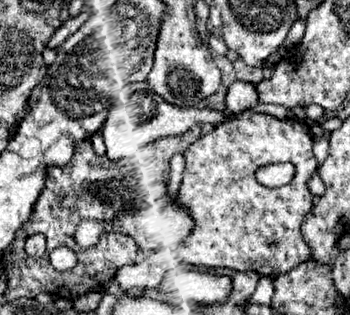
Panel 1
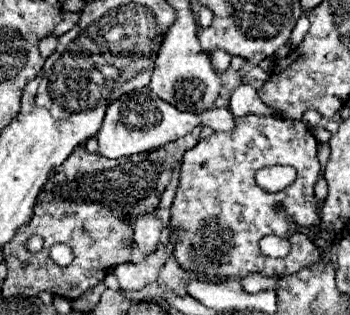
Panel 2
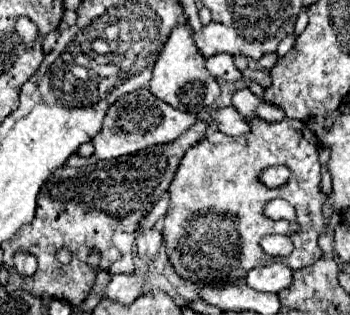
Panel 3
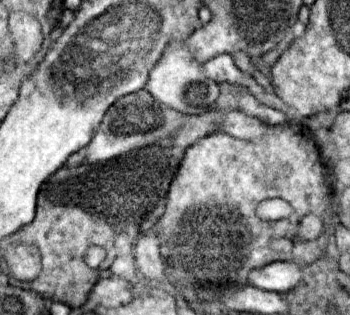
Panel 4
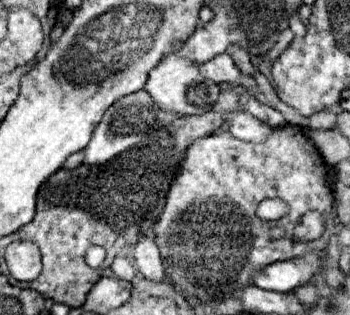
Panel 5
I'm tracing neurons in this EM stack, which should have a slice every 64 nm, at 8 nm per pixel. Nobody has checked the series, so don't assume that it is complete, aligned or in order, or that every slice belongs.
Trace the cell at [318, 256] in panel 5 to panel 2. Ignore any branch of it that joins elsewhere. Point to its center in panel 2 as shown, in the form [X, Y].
[254, 284]

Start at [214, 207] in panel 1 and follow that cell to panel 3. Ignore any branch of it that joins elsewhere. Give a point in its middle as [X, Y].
[215, 223]

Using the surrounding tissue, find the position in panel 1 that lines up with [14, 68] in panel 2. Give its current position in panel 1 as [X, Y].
[15, 72]

